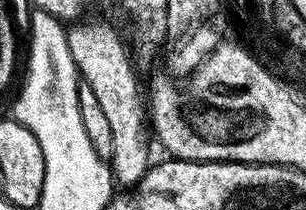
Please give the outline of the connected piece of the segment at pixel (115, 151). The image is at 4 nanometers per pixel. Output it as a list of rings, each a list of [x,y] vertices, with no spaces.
[[[77,21],[72,24],[68,28],[67,31],[67,45],[71,49],[71,57],[75,61],[75,65],[77,66],[78,76],[86,83],[87,85],[91,85],[91,90],[95,93],[95,98],[99,100],[99,106],[103,108],[103,113],[107,117],[107,122],[109,122],[109,126],[111,128],[111,153],[113,154],[113,158],[111,160],[111,170],[113,172],[113,178],[116,180],[118,184],[121,183],[122,188],[129,189],[132,188],[141,178],[144,177],[146,171],[149,170],[151,166],[151,158],[149,159],[149,139],[151,143],[151,135],[147,130],[147,109],[143,104],[143,87],[137,84],[137,75],[138,72],[135,70],[134,60],[131,58],[130,52],[129,55],[125,52],[125,47],[121,44],[121,39],[117,36],[117,31],[112,27],[109,23],[85,23],[86,21]]]

